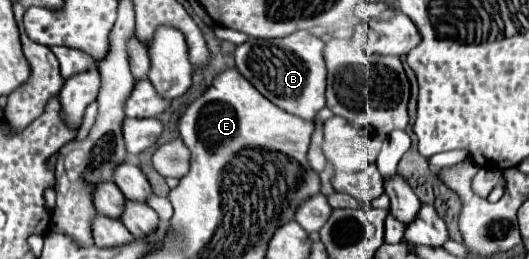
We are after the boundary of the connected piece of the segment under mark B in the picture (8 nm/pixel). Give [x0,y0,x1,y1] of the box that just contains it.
[235,30,327,122]

